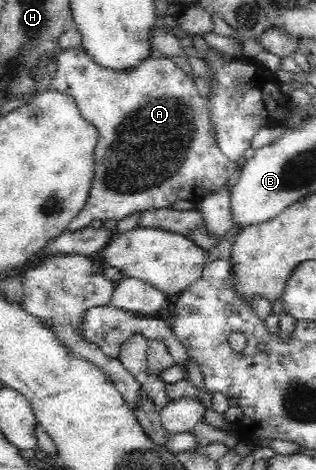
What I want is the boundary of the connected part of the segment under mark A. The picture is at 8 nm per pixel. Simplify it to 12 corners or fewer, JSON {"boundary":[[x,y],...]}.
{"boundary":[[61,52],[48,89],[98,138],[74,232],[196,204],[237,164],[194,80]]}

